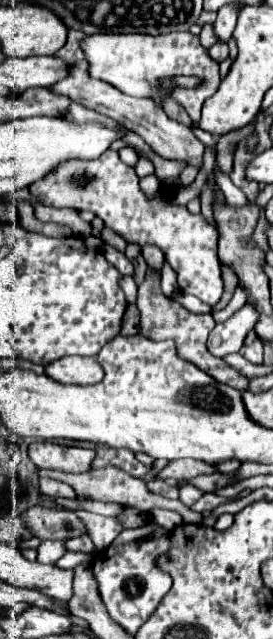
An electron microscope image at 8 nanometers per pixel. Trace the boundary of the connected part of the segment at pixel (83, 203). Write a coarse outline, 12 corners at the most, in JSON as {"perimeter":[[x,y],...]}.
{"perimeter":[[116,152],[70,160],[30,186],[156,244],[180,292],[222,292],[216,228],[168,194],[148,200]]}

